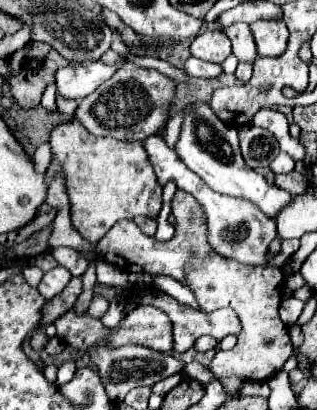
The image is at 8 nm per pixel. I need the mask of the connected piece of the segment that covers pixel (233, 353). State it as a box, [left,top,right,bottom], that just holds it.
[98,192,294,380]

